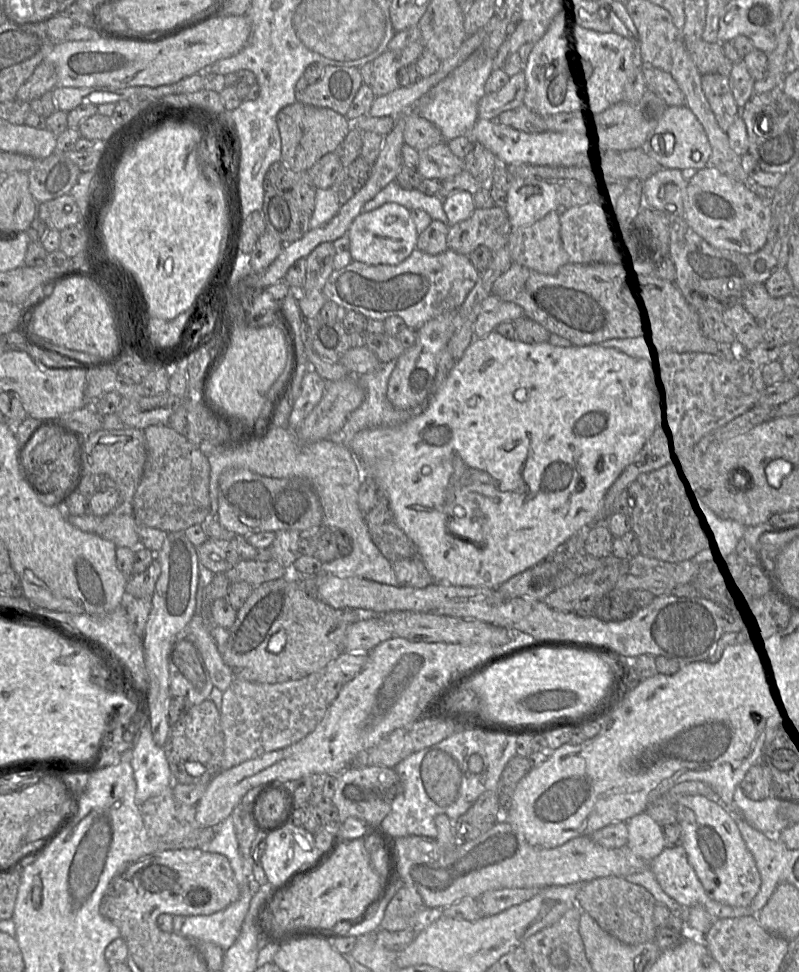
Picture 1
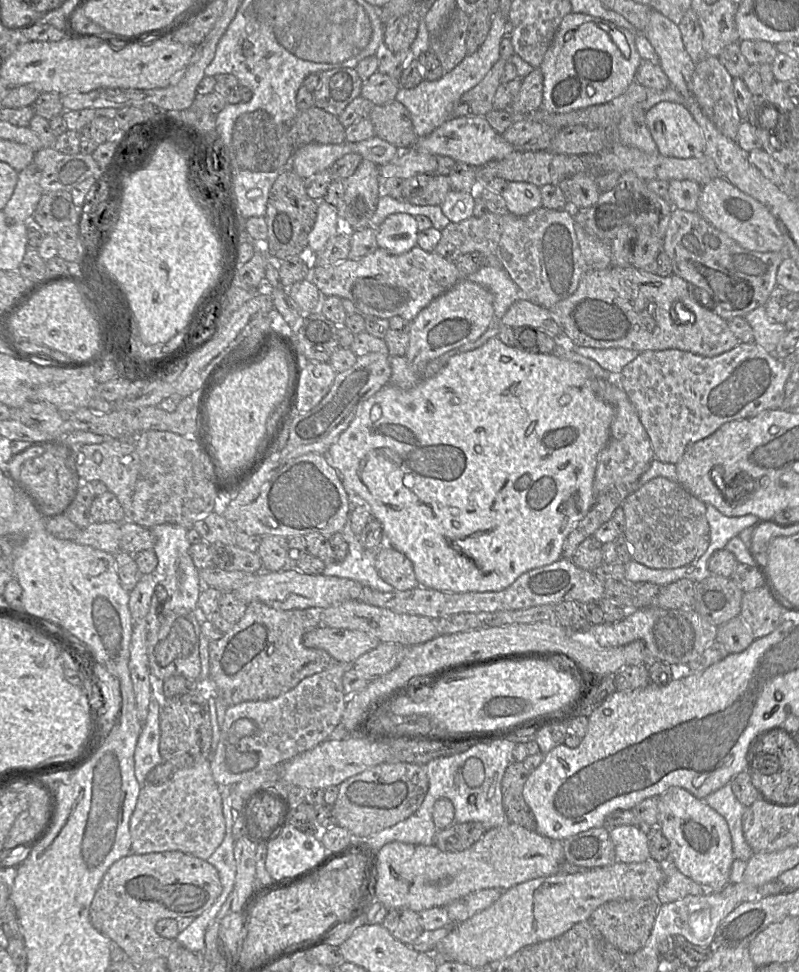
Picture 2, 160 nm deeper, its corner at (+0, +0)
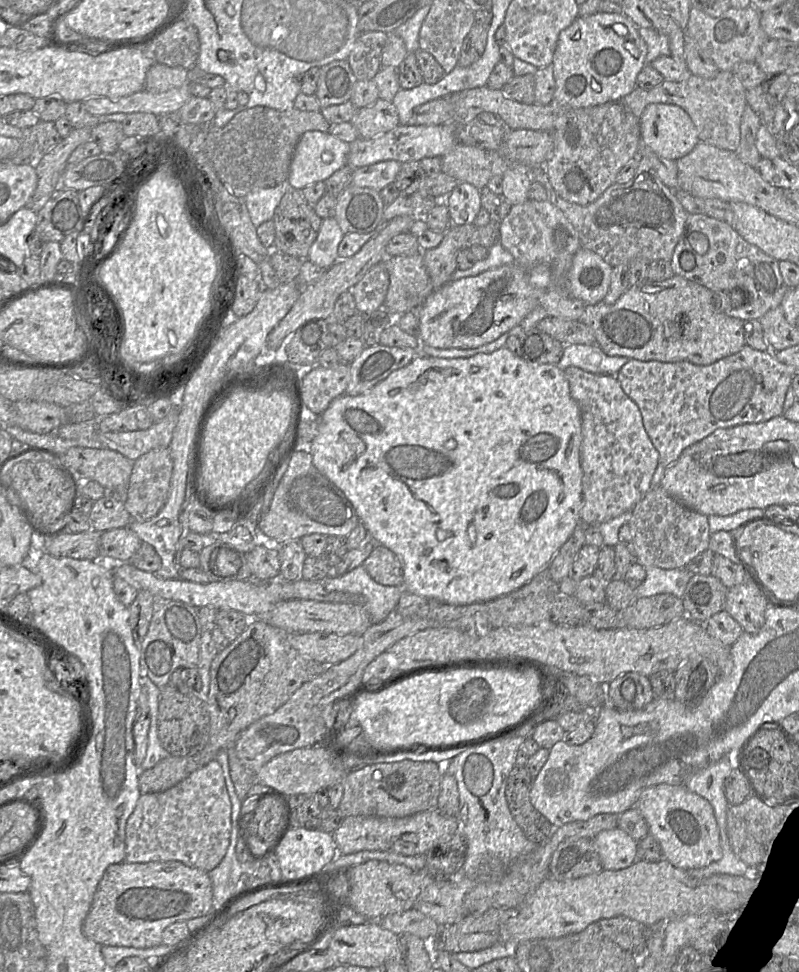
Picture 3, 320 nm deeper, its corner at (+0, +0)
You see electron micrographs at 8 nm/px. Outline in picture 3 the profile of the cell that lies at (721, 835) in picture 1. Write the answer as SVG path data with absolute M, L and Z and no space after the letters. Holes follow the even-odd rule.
M658 784L644 789L634 806L645 818L649 833L660 843L663 858L683 870L702 868L722 857L720 835L711 804L684 785Z

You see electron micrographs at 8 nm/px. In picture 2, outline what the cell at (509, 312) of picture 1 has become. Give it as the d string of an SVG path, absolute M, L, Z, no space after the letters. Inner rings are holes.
M517 300L500 319L500 325L519 328L528 326L539 329L551 336L557 345L561 342L572 342L552 316L549 308L539 306L529 300Z

